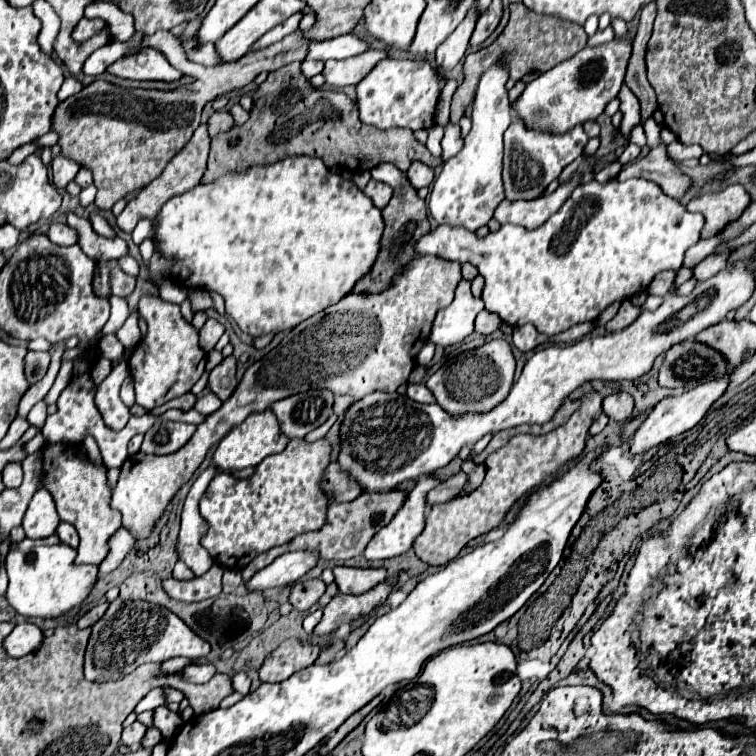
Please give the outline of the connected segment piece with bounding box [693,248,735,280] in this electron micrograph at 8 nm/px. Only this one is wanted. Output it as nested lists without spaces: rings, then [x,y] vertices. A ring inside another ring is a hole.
[[[725,248],[723,252],[717,252],[717,254],[707,256],[705,260],[701,260],[701,262],[693,268],[693,276],[695,276],[697,280],[705,280],[705,278],[709,278],[709,276],[715,276],[717,272],[721,272],[721,268],[727,266],[729,256],[731,256],[733,250],[735,250],[735,248]]]

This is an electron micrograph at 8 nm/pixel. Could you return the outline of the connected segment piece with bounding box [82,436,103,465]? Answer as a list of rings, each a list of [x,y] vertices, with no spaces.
[[[86,436],[82,440],[82,445],[85,446],[88,457],[94,464],[103,464],[103,459],[99,447],[92,436]]]

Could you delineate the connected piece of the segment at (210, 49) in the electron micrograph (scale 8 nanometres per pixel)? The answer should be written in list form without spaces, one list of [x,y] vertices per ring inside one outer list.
[[[187,38],[183,42],[183,46],[185,46],[185,52],[187,52],[187,58],[197,62],[197,64],[203,64],[203,66],[209,66],[209,68],[225,64],[225,60],[221,60],[221,56],[217,56],[215,44],[203,44],[203,46],[197,48],[197,42],[193,38]]]

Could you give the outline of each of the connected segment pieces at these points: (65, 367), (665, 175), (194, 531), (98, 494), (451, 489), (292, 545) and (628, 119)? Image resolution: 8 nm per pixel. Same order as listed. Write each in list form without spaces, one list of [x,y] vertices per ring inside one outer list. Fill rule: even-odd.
[[[72,360],[62,361],[56,379],[51,389],[44,397],[44,400],[48,405],[56,403],[61,392],[66,388],[67,384],[69,384],[69,382],[71,381],[72,376],[73,376],[73,361]]]
[[[649,118],[643,128],[645,128],[645,136],[647,136],[647,146],[651,150],[645,158],[633,162],[633,166],[623,166],[617,180],[645,178],[645,180],[659,184],[665,194],[683,198],[683,194],[691,188],[693,180],[681,172],[681,168],[675,160],[669,158],[665,144],[661,140],[663,126],[657,124],[653,118]]]
[[[212,464],[207,470],[201,472],[201,476],[193,482],[185,506],[183,506],[183,514],[181,514],[181,530],[179,530],[179,538],[177,538],[177,556],[181,562],[185,562],[195,576],[203,574],[207,568],[213,566],[213,558],[205,552],[205,548],[201,546],[201,538],[207,530],[207,524],[203,520],[203,516],[199,514],[199,500],[203,498],[211,478],[218,472]]]
[[[49,444],[43,448],[43,486],[53,494],[59,518],[73,524],[79,532],[81,544],[77,548],[77,564],[101,564],[107,554],[109,536],[121,528],[121,512],[109,506],[111,490],[107,486],[105,468],[97,468],[89,460],[81,460],[75,446]]]
[[[459,472],[457,476],[447,478],[443,484],[439,484],[437,488],[427,492],[427,504],[433,506],[433,504],[451,502],[453,498],[461,496],[461,490],[463,490],[465,484],[467,484],[467,474],[463,474],[463,472]]]
[[[393,490],[393,492],[383,492],[383,494],[361,494],[357,496],[355,500],[351,502],[343,502],[343,504],[331,504],[329,510],[327,510],[327,520],[323,524],[321,530],[317,532],[307,532],[307,534],[301,534],[297,538],[293,538],[291,542],[287,544],[281,544],[281,546],[275,546],[263,554],[257,554],[253,562],[249,562],[241,574],[243,574],[243,580],[249,580],[257,570],[269,566],[277,556],[285,554],[285,552],[295,552],[295,550],[309,550],[309,552],[317,552],[319,558],[325,558],[325,560],[347,560],[347,558],[353,558],[353,556],[359,556],[363,554],[365,546],[369,544],[369,540],[385,526],[391,522],[391,518],[397,514],[397,510],[403,506],[405,502],[405,494],[403,490]]]
[[[627,84],[621,86],[621,92],[617,94],[619,102],[621,102],[621,112],[623,112],[623,124],[621,124],[621,130],[623,132],[629,132],[635,124],[639,124],[641,116],[639,116],[639,100],[637,96],[629,90]]]

